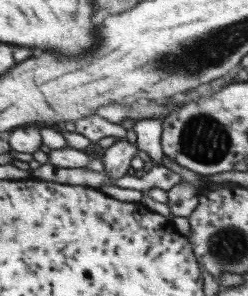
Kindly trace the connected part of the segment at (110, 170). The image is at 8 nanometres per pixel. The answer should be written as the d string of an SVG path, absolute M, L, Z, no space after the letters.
M122 137L114 146L105 149L102 162L105 165L104 171L108 174L108 180L116 180L128 174L132 168L132 158L138 154L138 144L128 142L127 138Z

